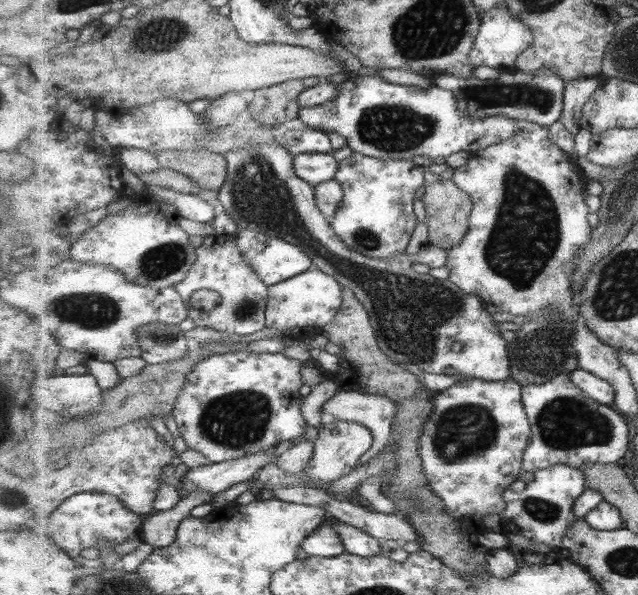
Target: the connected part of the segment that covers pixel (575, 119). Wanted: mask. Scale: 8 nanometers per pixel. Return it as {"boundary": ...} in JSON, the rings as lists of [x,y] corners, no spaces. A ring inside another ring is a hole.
{"boundary":[[[599,77],[580,78],[565,82],[564,107],[559,121],[577,134],[581,130],[583,107],[602,85]]]}

